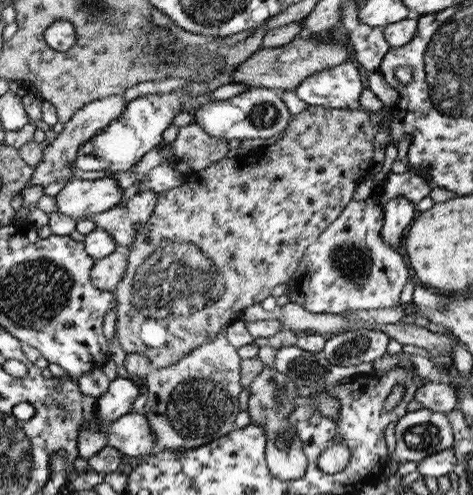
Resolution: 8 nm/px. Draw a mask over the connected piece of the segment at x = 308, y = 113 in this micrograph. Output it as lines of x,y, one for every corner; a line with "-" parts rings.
310,105
308,110
293,115
293,120
284,129
283,137
276,140
270,146
262,147
258,155
247,155
220,159
210,166
199,171
192,171
186,176
183,184
167,192
157,194
156,206
144,227
138,229
138,233
132,239
132,245
128,250
128,264
124,278
118,283
113,292
116,299
117,322
115,334
117,343
126,354
142,354
150,360
153,368
160,369
176,364
192,350
200,348
202,344
208,344
214,340
220,332
225,332
227,327
238,318
247,306
261,303
270,296
270,291
278,284
287,283
296,272
302,256
309,244
312,244
321,232
326,230
328,224
338,218
338,215
352,201
355,190
371,173
372,155
376,140
383,133
378,127
370,123
370,114
364,110
336,109

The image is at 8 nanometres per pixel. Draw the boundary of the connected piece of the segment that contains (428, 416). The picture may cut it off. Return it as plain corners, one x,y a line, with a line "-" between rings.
426,407
407,412
395,426
396,447
392,456
387,459
386,470
390,470
391,460
397,460
398,464
404,462
418,462
427,456
446,450
454,444
454,434
447,415
434,412

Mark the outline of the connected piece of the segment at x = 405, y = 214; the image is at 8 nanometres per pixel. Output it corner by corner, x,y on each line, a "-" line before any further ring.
400,195
394,199
390,199
383,208
384,224
382,226
382,239
394,247
398,246
404,230
410,226
414,218
418,215
416,205
410,203
408,197

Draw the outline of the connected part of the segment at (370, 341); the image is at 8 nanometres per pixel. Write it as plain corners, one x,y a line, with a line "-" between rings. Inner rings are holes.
353,328
331,335
322,351
330,363
343,367
372,363
387,353
390,340
382,331

